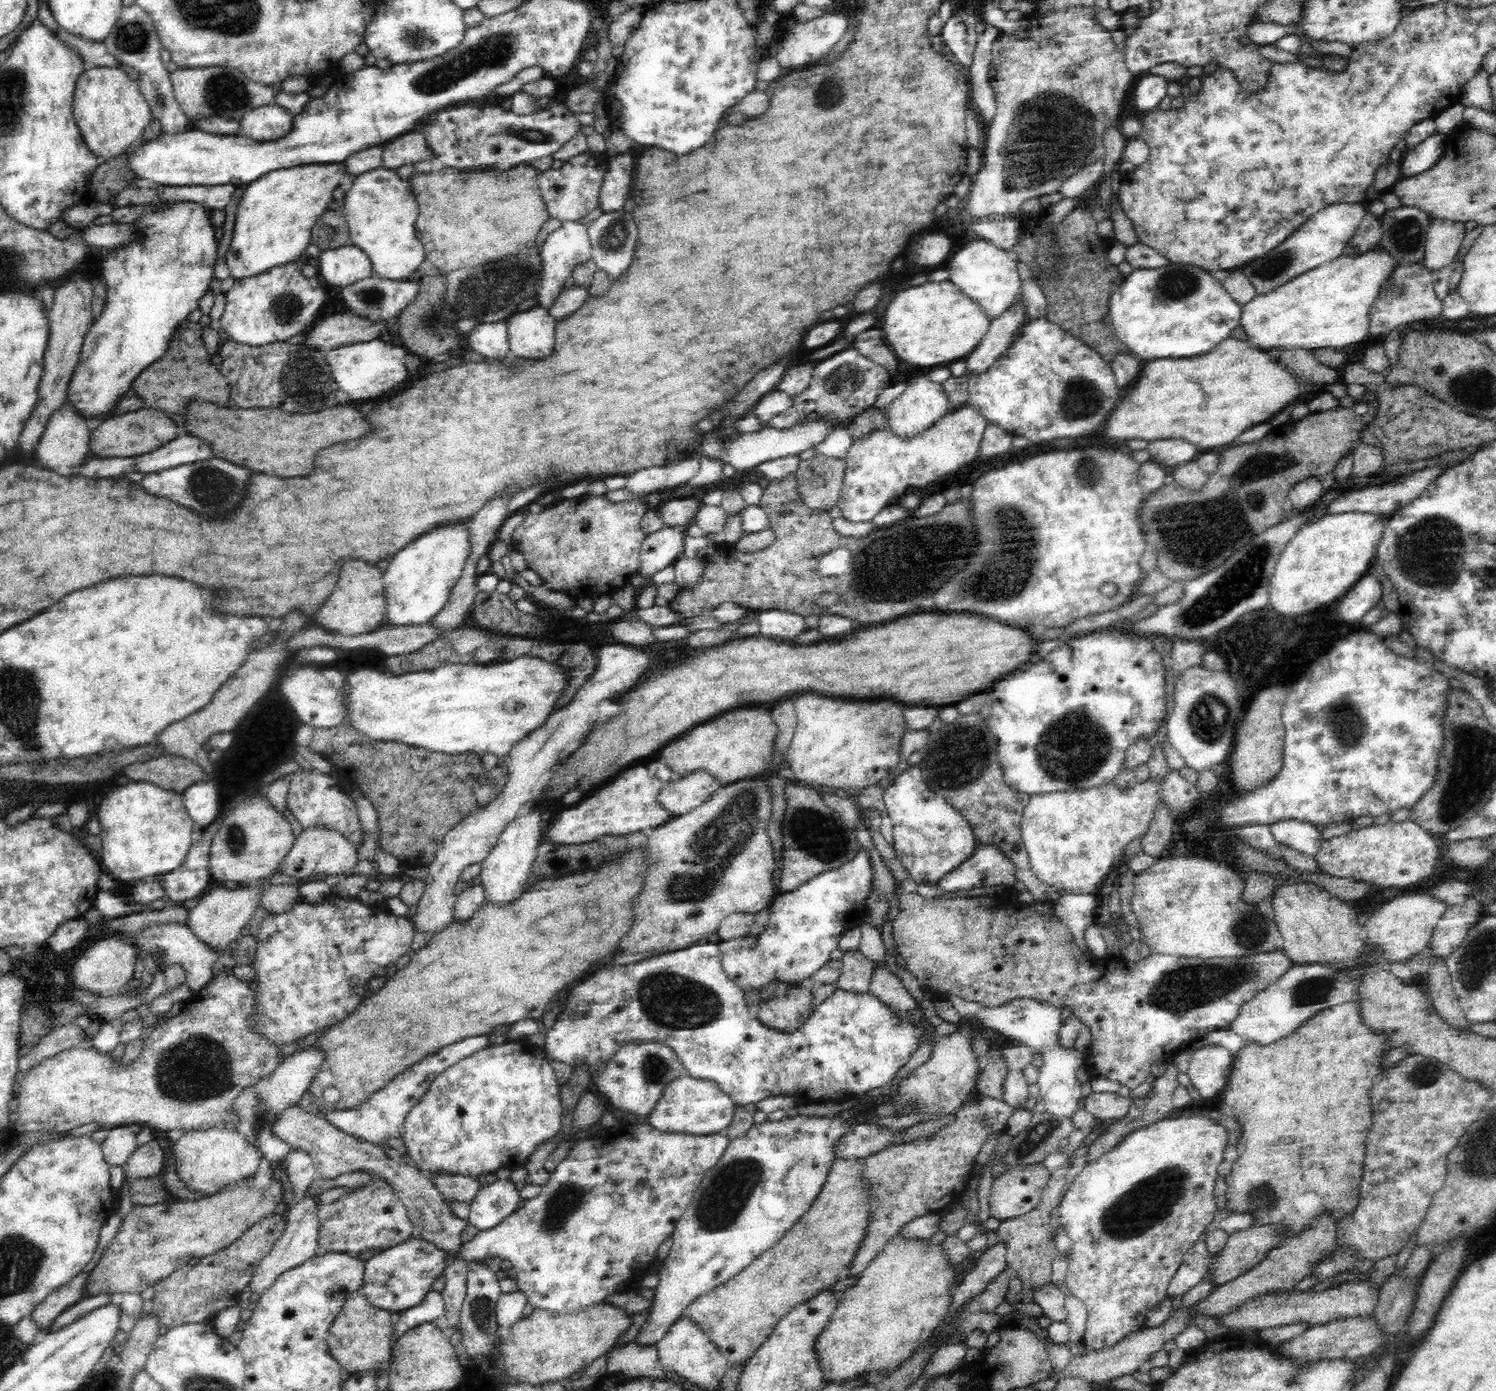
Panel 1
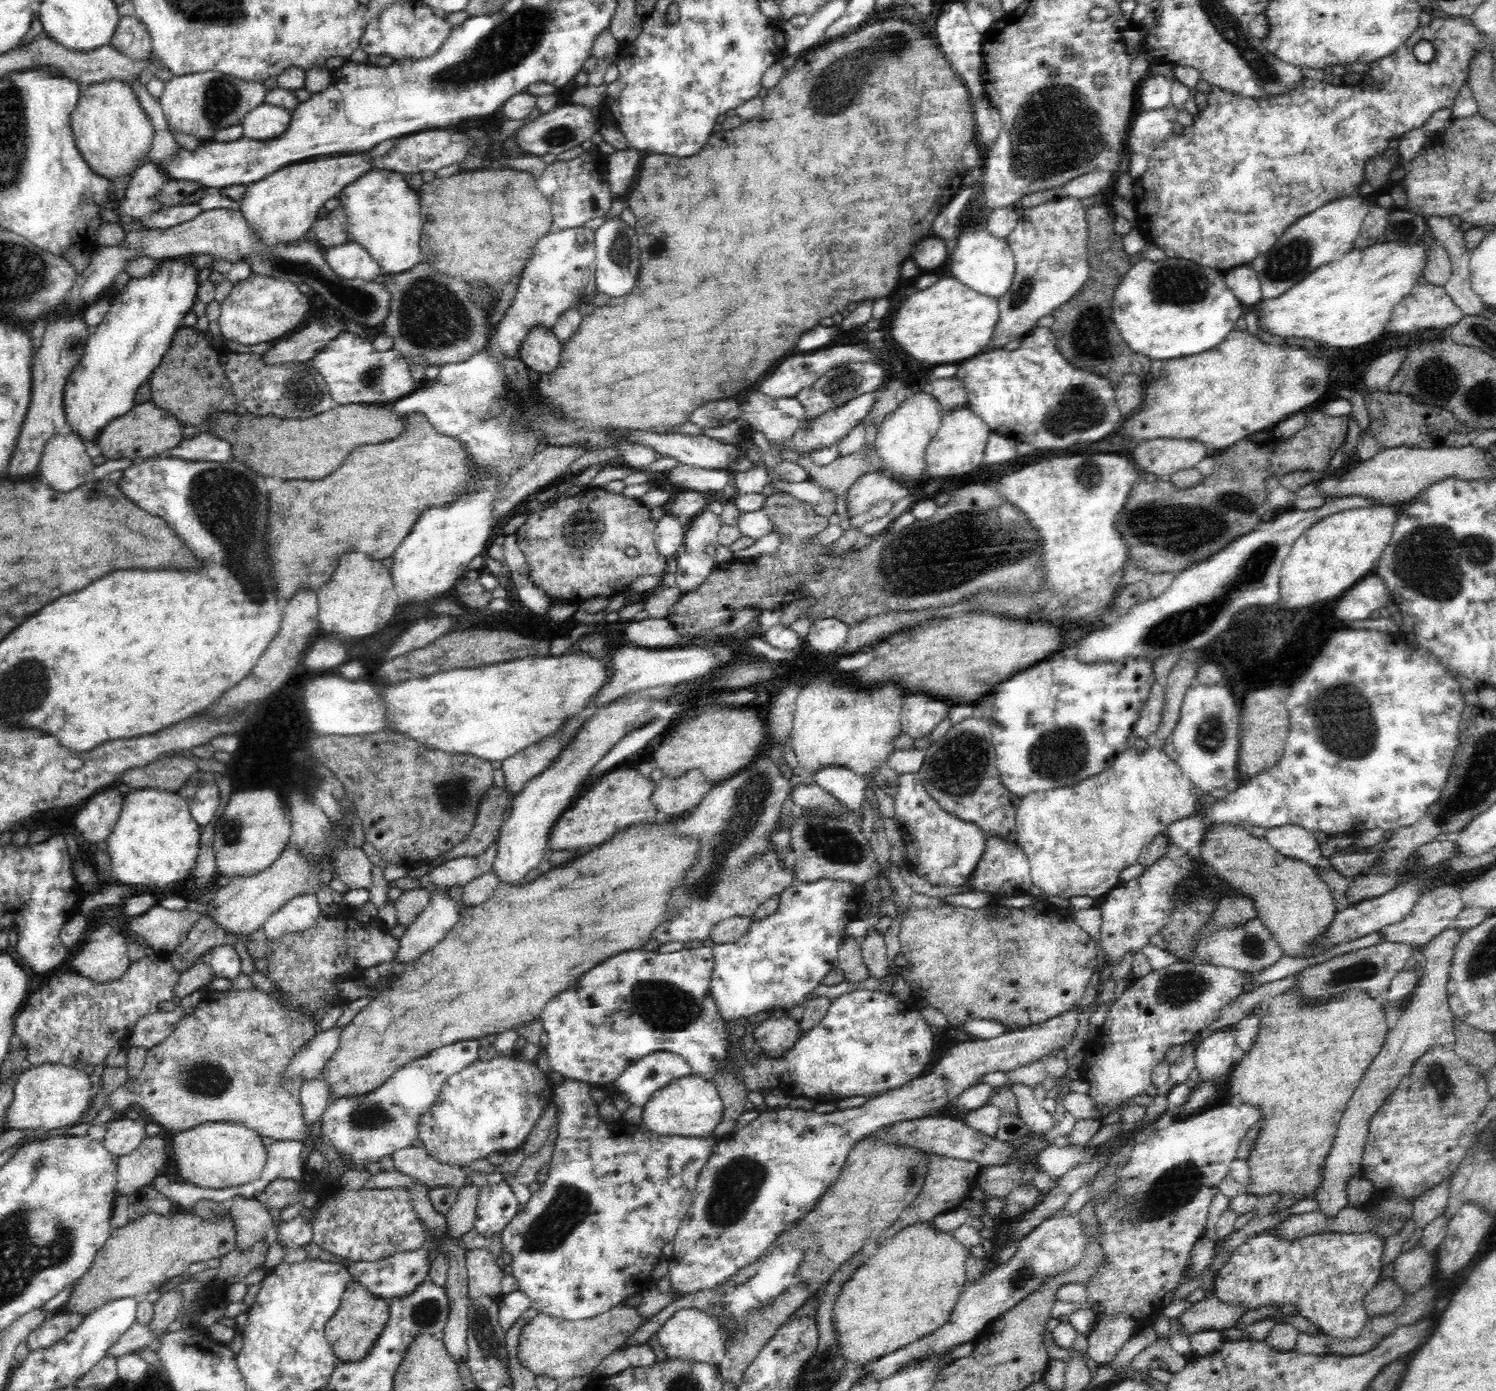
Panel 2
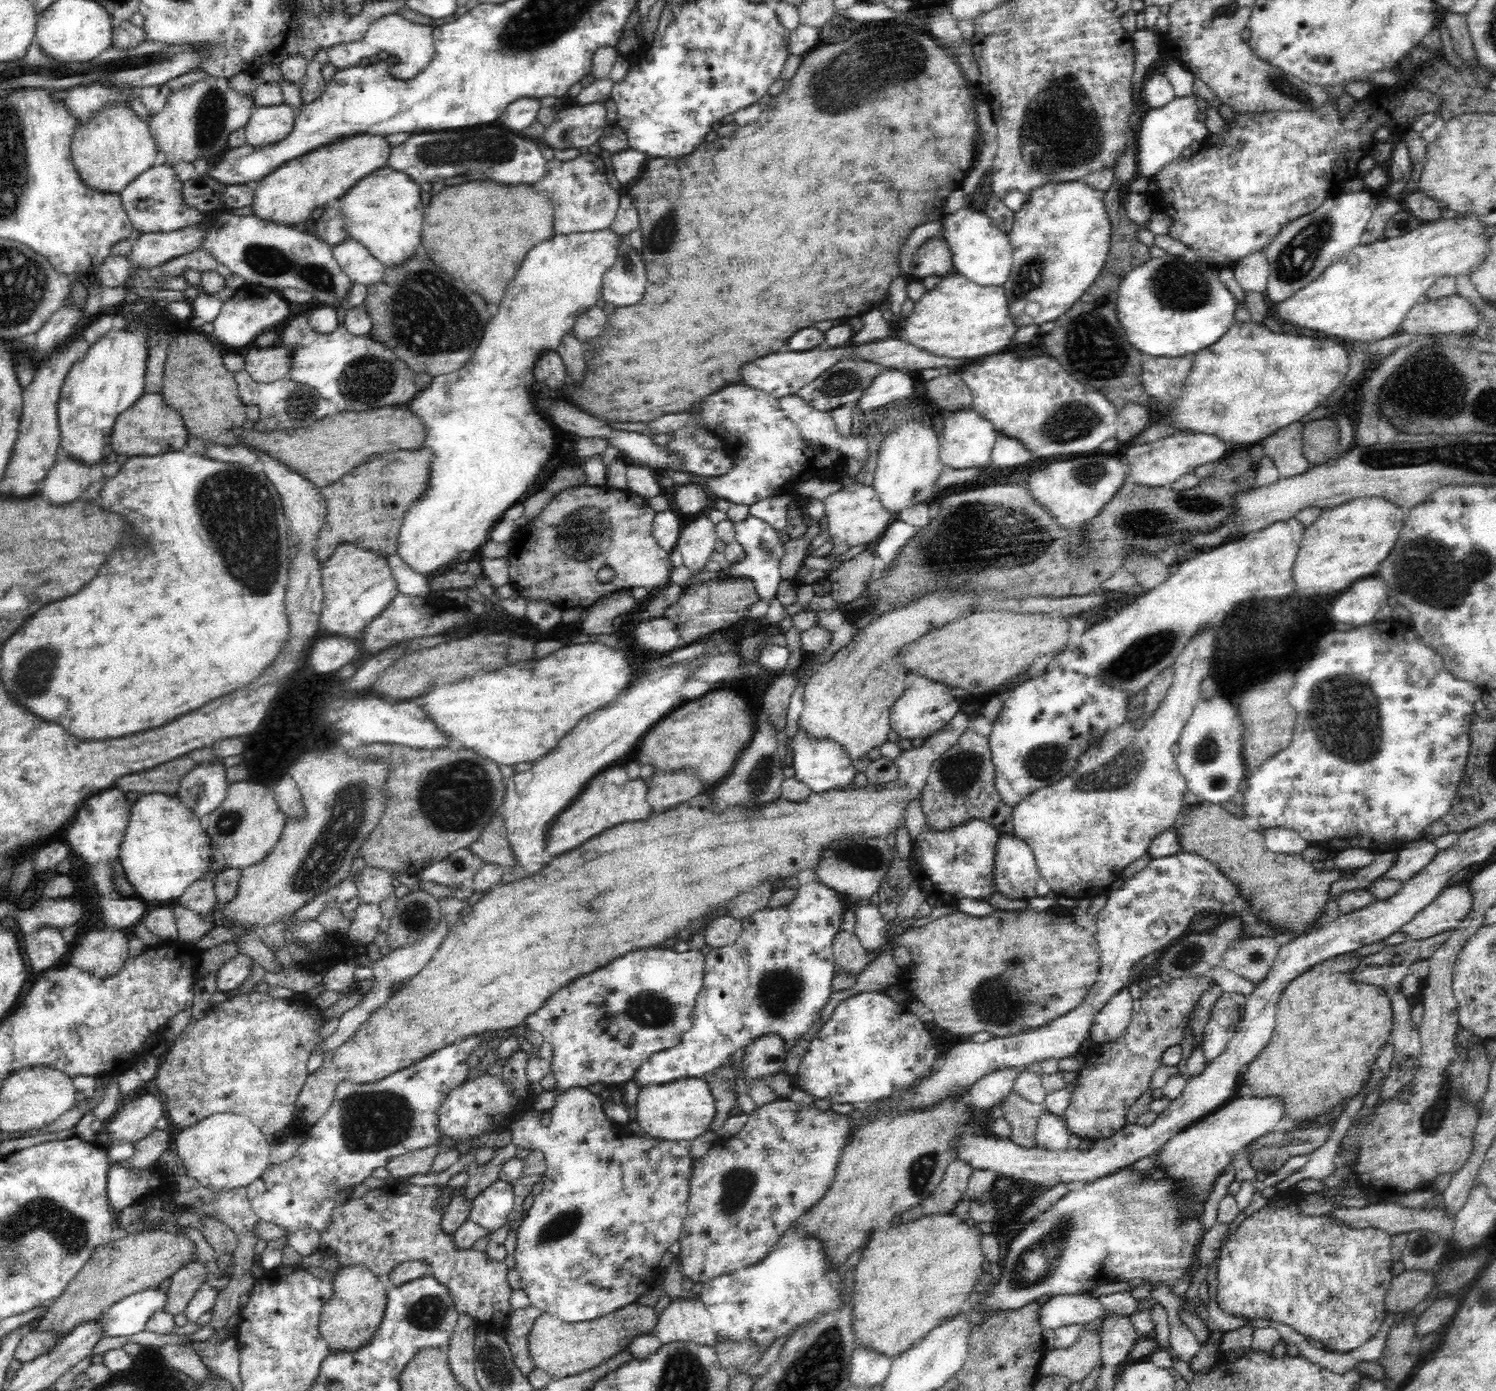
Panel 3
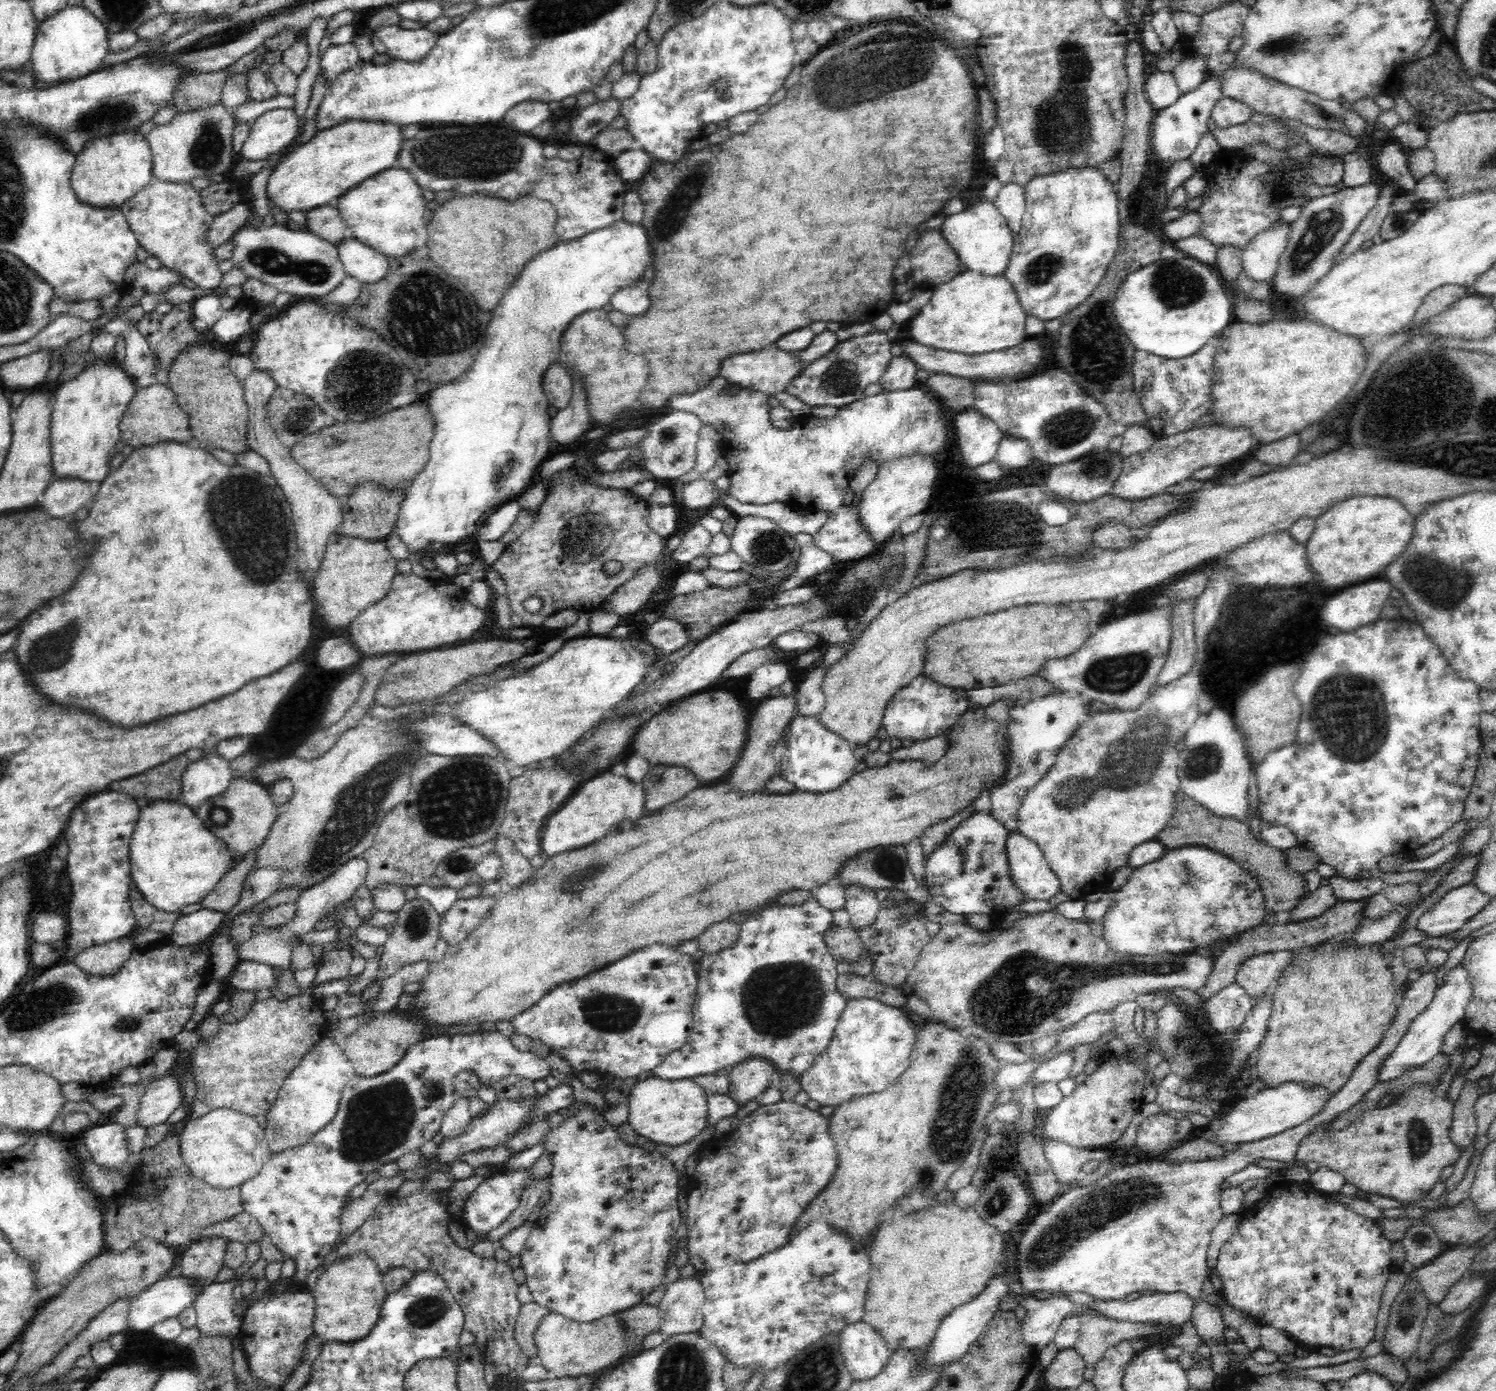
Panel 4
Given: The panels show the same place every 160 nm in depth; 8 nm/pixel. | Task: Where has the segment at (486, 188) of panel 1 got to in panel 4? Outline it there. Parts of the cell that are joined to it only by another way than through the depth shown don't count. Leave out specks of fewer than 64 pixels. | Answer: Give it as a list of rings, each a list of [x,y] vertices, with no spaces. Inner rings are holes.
[[[532,194],[518,200],[503,197],[462,196],[442,206],[427,226],[427,247],[432,260],[452,278],[458,278],[474,296],[480,310],[494,311],[504,290],[520,276],[525,264],[537,253],[552,248],[559,238],[555,231],[557,210]]]

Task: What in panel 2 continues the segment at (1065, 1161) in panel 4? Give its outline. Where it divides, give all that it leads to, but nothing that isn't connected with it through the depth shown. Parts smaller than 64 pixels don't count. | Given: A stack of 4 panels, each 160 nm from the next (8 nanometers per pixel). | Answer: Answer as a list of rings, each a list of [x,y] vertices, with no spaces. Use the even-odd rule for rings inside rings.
[[[1016,1083],[1011,1084],[1010,1087],[1018,1101],[1020,1119],[1026,1123],[1030,1133],[1038,1133],[1038,1135],[1050,1133],[1055,1127],[1054,1118],[1034,1097],[1032,1087]]]

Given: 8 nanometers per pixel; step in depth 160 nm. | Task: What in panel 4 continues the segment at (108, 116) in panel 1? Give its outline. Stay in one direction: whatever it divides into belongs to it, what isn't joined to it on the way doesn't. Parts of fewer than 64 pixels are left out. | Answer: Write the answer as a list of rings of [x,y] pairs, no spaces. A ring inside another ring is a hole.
[[[134,128],[88,140],[75,158],[71,173],[72,190],[80,201],[96,208],[122,208],[129,197],[140,192],[140,188],[144,188],[153,178],[153,156],[149,142]]]

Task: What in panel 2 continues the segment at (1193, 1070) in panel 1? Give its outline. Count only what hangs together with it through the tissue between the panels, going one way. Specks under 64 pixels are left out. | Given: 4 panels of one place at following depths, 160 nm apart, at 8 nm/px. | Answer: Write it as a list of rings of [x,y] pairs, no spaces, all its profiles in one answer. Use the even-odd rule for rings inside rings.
[[[1231,1026],[1204,1038],[1195,1053],[1198,1079],[1209,1083],[1216,1077],[1228,1076],[1235,1066],[1232,1059],[1234,1046],[1235,1034]]]

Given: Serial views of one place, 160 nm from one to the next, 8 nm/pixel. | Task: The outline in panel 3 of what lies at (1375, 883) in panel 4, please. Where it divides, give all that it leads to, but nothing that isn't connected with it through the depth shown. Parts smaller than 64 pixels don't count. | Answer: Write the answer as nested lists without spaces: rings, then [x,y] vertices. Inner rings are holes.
[[[1420,838],[1407,842],[1398,850],[1395,863],[1382,876],[1382,880],[1410,880],[1418,874],[1439,853],[1433,842]]]

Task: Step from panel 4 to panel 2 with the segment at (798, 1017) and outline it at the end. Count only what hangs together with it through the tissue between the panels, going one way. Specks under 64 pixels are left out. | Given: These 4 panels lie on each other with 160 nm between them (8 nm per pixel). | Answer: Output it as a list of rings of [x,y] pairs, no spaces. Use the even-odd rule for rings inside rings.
[[[850,880],[794,881],[780,894],[778,908],[762,920],[754,920],[748,932],[732,944],[714,944],[714,966],[711,978],[712,999],[720,1008],[720,1017],[728,1026],[742,1024],[748,1026],[761,1012],[784,1013],[789,1016],[791,1010],[800,1006],[799,1002],[822,985],[824,976],[832,970],[832,962],[837,960],[839,944],[848,936],[847,924],[859,918],[863,901],[863,889]],[[654,1051],[634,1061],[620,1076],[616,1077],[616,1088],[630,1098],[634,1106],[643,1106],[660,1088],[671,1080],[692,1075],[692,1068],[682,1056],[674,1052]]]

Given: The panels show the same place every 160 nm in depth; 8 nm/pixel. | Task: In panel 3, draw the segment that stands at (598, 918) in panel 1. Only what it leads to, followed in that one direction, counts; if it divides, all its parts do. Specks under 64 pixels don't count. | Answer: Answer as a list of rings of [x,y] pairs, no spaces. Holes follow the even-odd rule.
[[[896,779],[879,786],[868,783],[867,786],[858,788],[852,784],[848,790],[812,793],[808,800],[800,801],[798,804],[780,798],[772,804],[766,804],[764,808],[756,808],[756,812],[748,812],[748,808],[740,806],[740,812],[736,812],[736,807],[734,807],[732,812],[724,812],[724,816],[712,816],[712,796],[700,794],[677,804],[666,812],[655,813],[652,810],[651,815],[642,822],[620,824],[616,828],[610,828],[602,836],[596,836],[596,838],[584,842],[580,848],[574,848],[572,852],[566,852],[564,856],[549,857],[539,873],[505,885],[494,886],[468,913],[462,914],[456,924],[451,926],[446,938],[433,954],[434,958],[425,964],[426,968],[422,972],[418,972],[414,978],[410,978],[408,984],[404,988],[400,988],[388,1000],[386,1006],[377,1008],[370,1019],[366,1020],[342,1046],[335,1050],[332,1064],[339,1071],[340,1080],[364,1084],[377,1083],[378,1080],[385,1079],[393,1072],[408,1068],[409,1065],[415,1064],[437,1049],[454,1044],[455,1040],[466,1039],[472,1035],[480,1036],[488,1030],[512,1030],[522,1025],[528,1016],[544,1007],[544,1002],[554,992],[558,992],[562,986],[566,986],[568,982],[572,982],[578,976],[594,972],[596,968],[602,968],[604,964],[608,964],[608,960],[614,960],[616,956],[624,956],[636,948],[658,946],[664,940],[674,938],[676,932],[680,932],[680,928],[684,928],[684,924],[692,924],[692,920],[698,920],[700,916],[704,916],[704,912],[714,912],[716,908],[720,908],[720,904],[726,904],[728,900],[732,900],[732,896],[738,896],[740,892],[748,892],[748,888],[754,888],[756,884],[760,884],[760,880],[788,878],[788,876],[794,876],[802,870],[812,872],[812,864],[816,864],[816,860],[820,860],[820,852],[824,852],[824,848],[828,848],[828,844],[832,844],[832,840],[844,840],[844,838],[848,840],[848,836],[872,836],[872,838],[885,839],[888,834],[894,834],[898,830],[898,826],[905,822],[904,812],[908,808],[908,802],[912,800],[911,797],[912,793],[906,783]]]

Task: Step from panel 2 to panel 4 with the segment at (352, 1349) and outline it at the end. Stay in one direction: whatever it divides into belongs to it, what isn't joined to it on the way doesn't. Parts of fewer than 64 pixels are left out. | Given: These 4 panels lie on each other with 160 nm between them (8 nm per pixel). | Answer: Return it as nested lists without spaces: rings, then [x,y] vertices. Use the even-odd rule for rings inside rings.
[[[364,1252],[330,1264],[322,1272],[313,1288],[315,1296],[315,1319],[313,1329],[315,1336],[323,1342],[336,1341],[351,1343],[365,1336],[374,1328],[380,1318],[380,1311],[386,1297],[387,1289],[377,1265],[370,1255]]]

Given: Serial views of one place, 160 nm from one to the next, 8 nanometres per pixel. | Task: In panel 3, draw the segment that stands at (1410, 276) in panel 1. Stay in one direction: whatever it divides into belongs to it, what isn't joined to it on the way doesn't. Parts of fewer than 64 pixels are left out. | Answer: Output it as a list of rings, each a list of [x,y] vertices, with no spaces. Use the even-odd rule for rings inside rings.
[[[1458,294],[1441,297],[1438,301],[1430,301],[1425,296],[1422,299],[1404,316],[1401,332],[1460,335],[1480,327],[1478,309]]]

